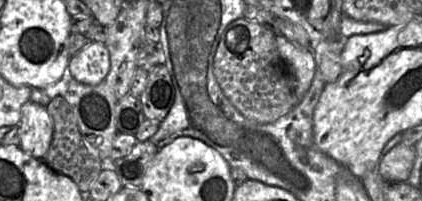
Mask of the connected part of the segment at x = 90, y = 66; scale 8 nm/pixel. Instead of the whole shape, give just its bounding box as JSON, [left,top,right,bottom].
[67,42,110,83]

